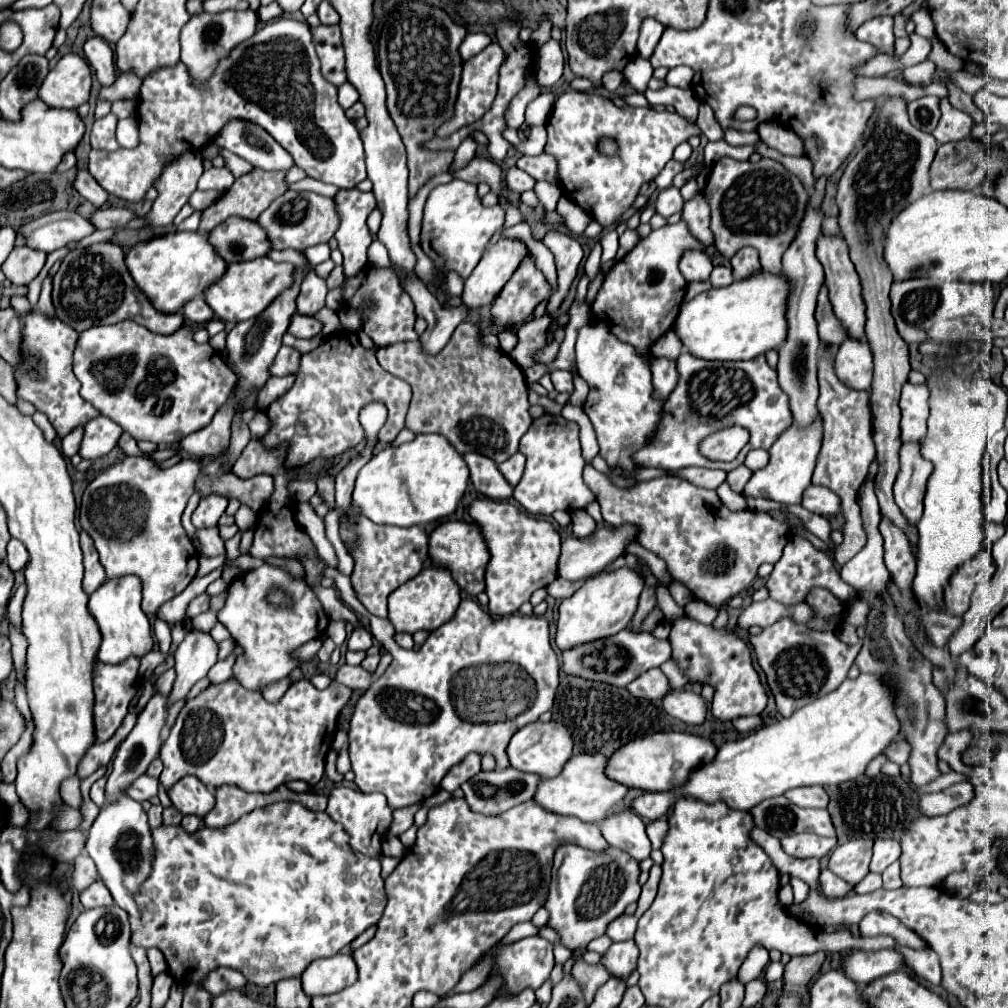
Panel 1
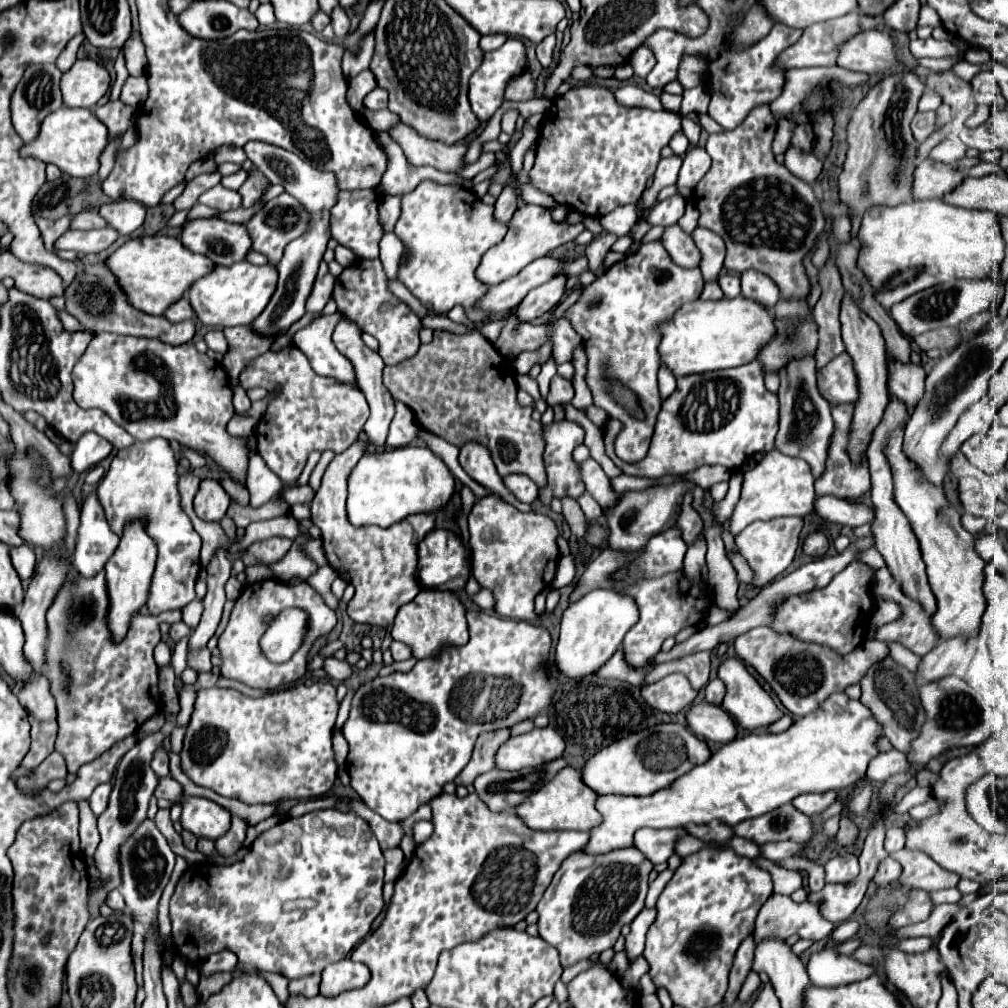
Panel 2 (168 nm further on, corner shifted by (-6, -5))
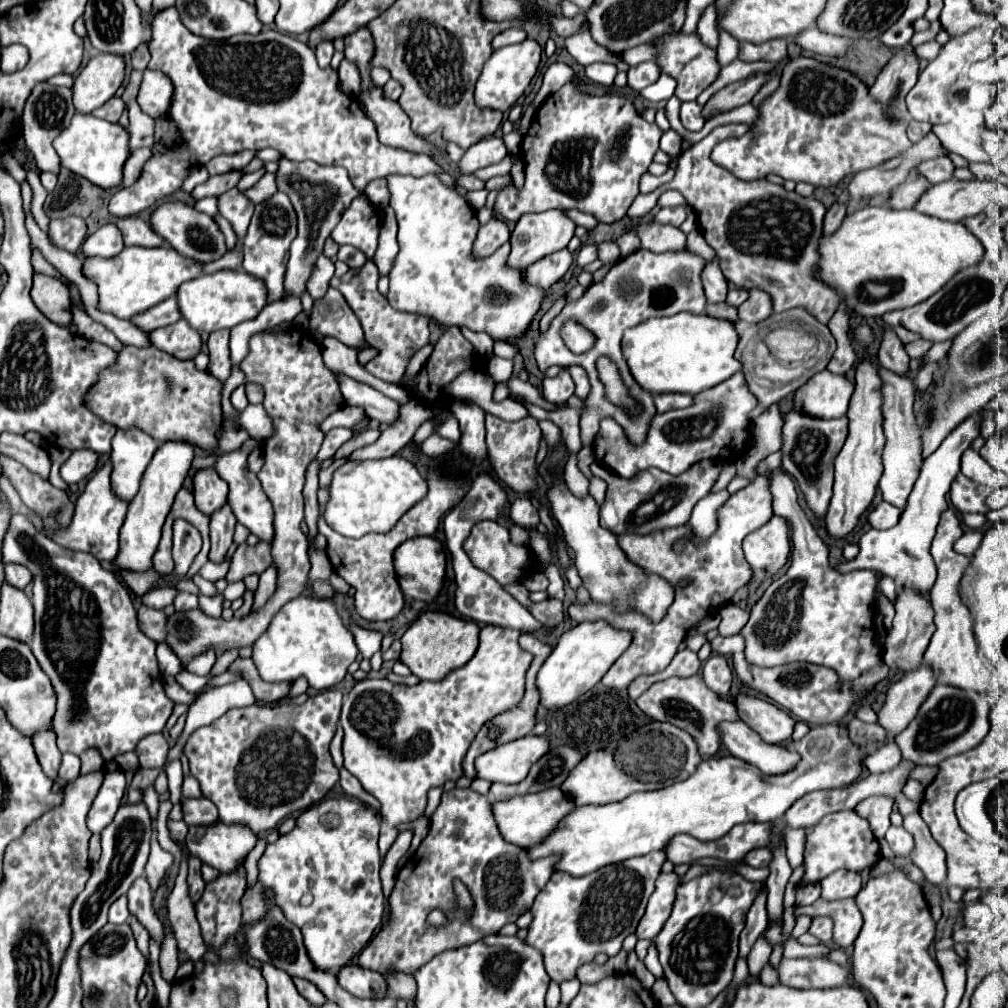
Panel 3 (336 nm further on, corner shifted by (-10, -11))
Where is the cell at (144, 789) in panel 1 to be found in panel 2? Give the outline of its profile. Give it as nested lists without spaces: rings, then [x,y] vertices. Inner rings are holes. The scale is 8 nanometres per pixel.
[[[166,776],[166,778],[160,778],[154,796],[156,798],[164,798],[164,800],[168,800],[172,804],[182,804],[184,790],[182,790],[182,786],[172,776]]]

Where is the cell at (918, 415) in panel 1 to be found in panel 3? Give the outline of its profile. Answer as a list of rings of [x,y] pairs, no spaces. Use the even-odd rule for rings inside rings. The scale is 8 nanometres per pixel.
[[[888,330],[882,338],[882,344],[878,350],[878,362],[884,368],[890,368],[890,372],[898,376],[906,376],[910,372],[910,358],[904,352],[900,338],[892,330]]]

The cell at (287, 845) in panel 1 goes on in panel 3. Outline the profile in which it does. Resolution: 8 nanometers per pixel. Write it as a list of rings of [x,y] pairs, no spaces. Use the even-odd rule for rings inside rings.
[[[340,798],[340,800],[322,800],[320,804],[312,806],[310,810],[306,810],[304,814],[298,816],[298,822],[296,822],[296,828],[288,834],[282,834],[274,844],[268,844],[262,858],[258,860],[258,882],[248,888],[240,900],[240,906],[242,906],[242,926],[254,926],[258,924],[258,920],[268,912],[270,904],[264,902],[264,890],[270,888],[274,892],[274,898],[272,898],[272,904],[278,906],[282,910],[282,914],[292,922],[296,924],[300,930],[302,930],[302,936],[304,936],[304,946],[306,946],[306,952],[314,964],[314,968],[318,970],[324,970],[324,972],[338,972],[338,968],[342,968],[344,964],[348,964],[372,938],[374,930],[380,926],[382,922],[382,914],[384,914],[384,892],[382,892],[382,884],[380,884],[380,850],[378,850],[378,818],[376,818],[376,810],[362,804],[362,802],[356,802],[356,800],[346,800],[346,798]]]

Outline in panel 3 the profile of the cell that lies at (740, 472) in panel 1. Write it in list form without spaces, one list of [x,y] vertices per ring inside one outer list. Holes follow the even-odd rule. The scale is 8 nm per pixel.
[[[728,490],[716,492],[716,494],[708,494],[706,498],[702,498],[690,516],[690,526],[694,530],[694,538],[698,542],[708,540],[716,528],[718,528],[718,508],[722,508],[722,504],[726,504],[726,500],[730,498]]]

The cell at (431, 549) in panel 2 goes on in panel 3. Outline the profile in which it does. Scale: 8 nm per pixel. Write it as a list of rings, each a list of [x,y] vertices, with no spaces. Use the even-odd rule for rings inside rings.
[[[432,536],[406,540],[406,544],[400,544],[398,550],[394,552],[394,566],[396,566],[396,574],[398,574],[398,582],[402,586],[402,592],[408,598],[432,604],[440,596],[444,582],[446,582],[446,554],[442,550],[440,540],[436,540]]]

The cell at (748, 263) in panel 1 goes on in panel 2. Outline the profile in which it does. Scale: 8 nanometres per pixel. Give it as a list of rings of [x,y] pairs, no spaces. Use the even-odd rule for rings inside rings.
[[[746,270],[746,274],[742,274],[740,278],[742,278],[742,296],[744,298],[750,298],[750,300],[762,304],[766,310],[774,308],[774,304],[780,300],[778,286],[774,286],[774,282],[770,282],[770,278],[766,278],[766,274]]]

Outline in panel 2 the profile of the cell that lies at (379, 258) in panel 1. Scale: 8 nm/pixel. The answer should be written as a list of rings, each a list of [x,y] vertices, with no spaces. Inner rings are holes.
[[[542,256],[534,262],[530,262],[528,266],[524,266],[516,276],[510,276],[504,282],[492,286],[486,294],[486,298],[482,298],[482,302],[478,306],[482,306],[484,310],[490,310],[492,314],[508,312],[514,306],[518,306],[532,288],[538,288],[540,284],[550,280],[550,274],[560,274],[560,272],[580,274],[586,268],[588,268],[588,262],[584,256],[576,256],[572,260]]]

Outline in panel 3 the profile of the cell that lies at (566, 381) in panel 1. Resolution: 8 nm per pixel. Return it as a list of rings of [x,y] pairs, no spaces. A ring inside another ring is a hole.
[[[562,370],[556,378],[544,378],[542,394],[548,402],[564,404],[574,394],[574,382],[566,370]]]

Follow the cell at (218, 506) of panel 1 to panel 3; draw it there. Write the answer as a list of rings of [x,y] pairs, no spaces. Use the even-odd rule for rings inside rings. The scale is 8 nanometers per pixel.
[[[214,468],[200,470],[194,476],[194,498],[196,498],[196,508],[212,516],[222,504],[228,502],[228,484],[216,474]]]

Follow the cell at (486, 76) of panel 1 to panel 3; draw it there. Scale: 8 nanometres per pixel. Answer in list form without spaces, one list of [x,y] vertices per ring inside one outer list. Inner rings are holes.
[[[526,38],[520,44],[514,46],[504,46],[502,50],[496,50],[490,60],[484,64],[484,70],[476,82],[476,104],[480,108],[490,108],[490,110],[500,110],[506,112],[512,108],[512,104],[524,94],[528,84],[532,82],[538,64],[540,64],[540,46],[536,40]]]

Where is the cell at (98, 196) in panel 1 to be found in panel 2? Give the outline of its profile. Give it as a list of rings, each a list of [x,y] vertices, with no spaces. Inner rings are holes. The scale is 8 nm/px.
[[[120,200],[104,204],[100,208],[100,216],[108,222],[108,226],[116,228],[122,236],[130,236],[144,224],[146,208],[134,200]]]

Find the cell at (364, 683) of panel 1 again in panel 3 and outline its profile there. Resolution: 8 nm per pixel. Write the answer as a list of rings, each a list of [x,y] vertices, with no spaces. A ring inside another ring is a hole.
[[[294,598],[284,604],[276,616],[272,618],[266,632],[254,642],[254,664],[260,676],[266,682],[282,682],[282,680],[296,680],[298,676],[306,676],[310,688],[314,690],[328,690],[344,680],[348,666],[356,660],[358,648],[354,644],[352,632],[342,624],[332,600],[316,600],[316,598]]]

